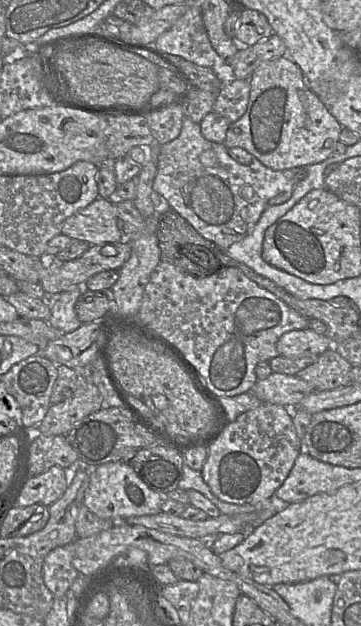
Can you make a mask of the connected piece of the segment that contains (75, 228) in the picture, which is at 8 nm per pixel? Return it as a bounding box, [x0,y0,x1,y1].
[61,197,123,245]

